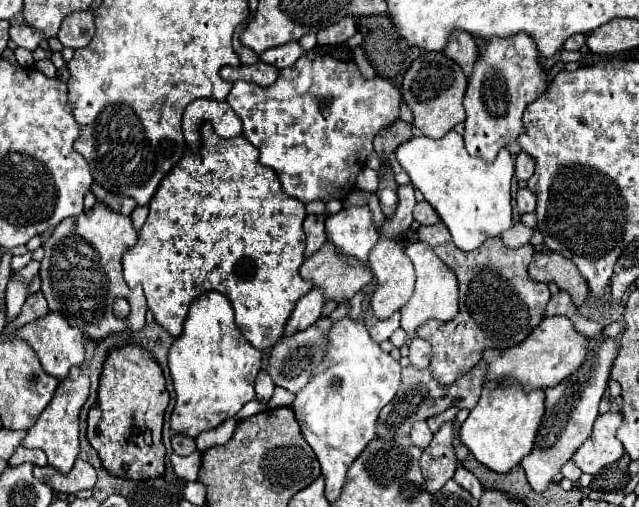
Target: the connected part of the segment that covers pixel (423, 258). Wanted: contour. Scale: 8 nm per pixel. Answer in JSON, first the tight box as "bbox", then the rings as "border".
{"bbox":[400,241,458,337],"border":[[[414,241],[406,247],[406,255],[414,263],[416,269],[416,289],[410,301],[400,309],[402,313],[402,329],[414,337],[416,327],[420,327],[428,319],[442,319],[448,321],[458,313],[458,281],[450,267],[444,265],[444,261],[422,241]]]}

